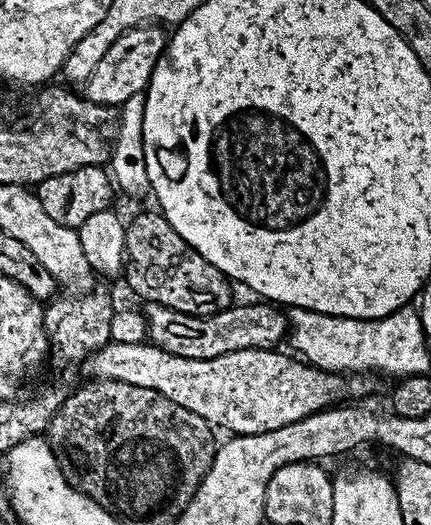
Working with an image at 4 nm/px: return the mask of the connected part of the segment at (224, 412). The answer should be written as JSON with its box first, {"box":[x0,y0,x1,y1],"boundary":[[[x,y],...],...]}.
{"box":[86,342,376,436],"boundary":[[[109,342],[88,357],[86,367],[88,376],[98,380],[112,379],[156,390],[178,406],[198,414],[208,425],[225,428],[228,434],[238,436],[257,436],[290,426],[310,414],[347,401],[344,400],[347,396],[368,396],[376,388],[371,375],[323,372],[295,355],[287,356],[280,351],[251,348],[199,360],[170,354],[151,342]]]}

